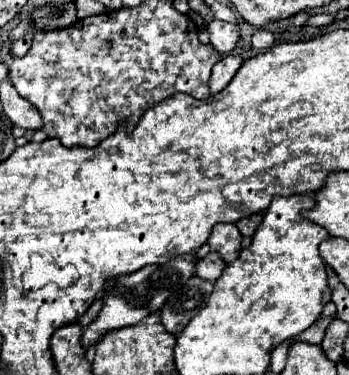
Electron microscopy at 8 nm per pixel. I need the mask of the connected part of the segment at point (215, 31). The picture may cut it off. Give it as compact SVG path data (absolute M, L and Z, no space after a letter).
M214 19L212 23L208 23L206 31L210 33L210 43L222 55L230 53L236 47L238 39L240 39L240 31L238 31L236 25L224 23L224 21L218 21L218 19Z

